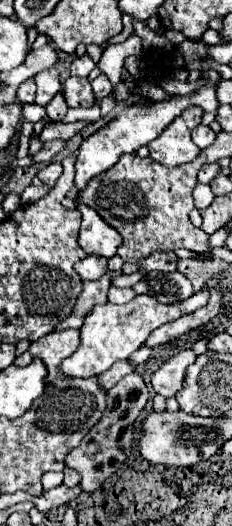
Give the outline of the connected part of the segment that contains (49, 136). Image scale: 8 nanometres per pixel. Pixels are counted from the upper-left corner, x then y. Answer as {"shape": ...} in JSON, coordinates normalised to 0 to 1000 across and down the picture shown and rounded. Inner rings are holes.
{"shape":[[[211,232],[194,236],[185,251],[177,251],[177,266],[203,270],[203,266],[228,266],[228,262],[272,262],[272,266],[297,266],[306,259],[323,259],[358,240],[375,240],[384,232],[315,232],[315,236],[272,236],[272,232]]]}

